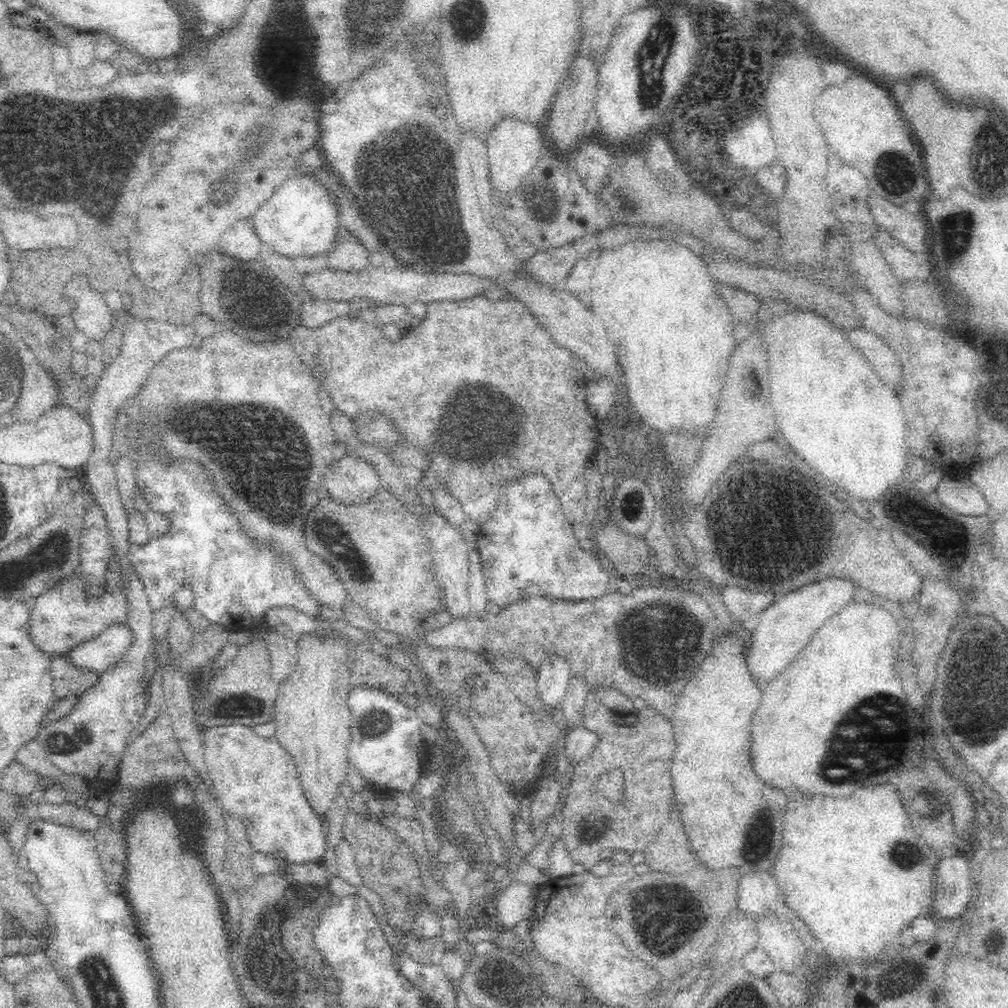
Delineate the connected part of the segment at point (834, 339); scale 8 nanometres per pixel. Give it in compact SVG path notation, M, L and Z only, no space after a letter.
M788 305L784 312L780 311L778 316L772 316L770 320L763 318L763 323L758 327L759 334L757 336L761 338L763 342L764 351L768 354L768 372L770 372L770 404L774 408L774 418L776 418L776 426L778 430L784 434L784 438L790 442L792 448L796 448L796 452L802 456L802 460L814 468L818 474L822 474L824 478L840 484L840 486L870 486L870 488L846 488L848 492L852 492L856 498L864 498L864 500L876 500L888 486L894 485L900 470L904 468L904 450L906 450L906 444L904 444L904 414L902 408L900 408L900 400L898 396L878 378L878 374L870 368L868 360L862 358L862 354L850 344L850 340L846 338L846 334L842 334L842 330L830 322L828 318L822 318L822 316L816 316L814 314L815 308L808 308L810 312L798 312L794 308L804 308L801 305Z

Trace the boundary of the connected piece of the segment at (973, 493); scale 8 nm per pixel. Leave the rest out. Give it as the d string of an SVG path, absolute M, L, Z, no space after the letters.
M944 476L937 493L948 508L964 516L986 516L990 510L980 490L968 478Z

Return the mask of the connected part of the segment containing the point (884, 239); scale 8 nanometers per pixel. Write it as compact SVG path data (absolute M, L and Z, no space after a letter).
M888 231L876 233L876 244L882 250L886 263L892 267L894 274L908 280L914 274L918 276L918 260L915 254L896 240Z

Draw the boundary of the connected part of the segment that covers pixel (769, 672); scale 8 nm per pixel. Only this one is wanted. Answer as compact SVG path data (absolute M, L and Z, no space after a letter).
M826 578L798 588L766 608L766 612L760 616L758 630L754 632L754 648L750 650L750 670L754 676L772 680L778 672L782 672L782 668L786 668L790 660L794 660L810 642L814 632L828 620L828 616L840 612L852 600L856 586L858 584L848 578Z

